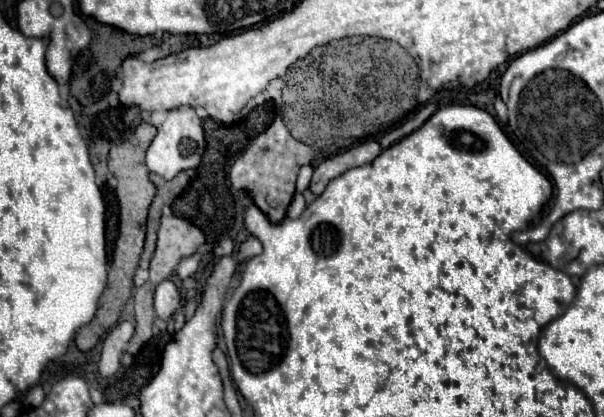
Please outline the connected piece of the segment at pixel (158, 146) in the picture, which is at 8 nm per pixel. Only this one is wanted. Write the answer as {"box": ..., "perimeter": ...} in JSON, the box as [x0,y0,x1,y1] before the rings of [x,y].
{"box":[147,108,205,180],"perimeter":[[[175,108],[167,114],[165,122],[161,124],[157,136],[153,138],[149,150],[147,150],[147,168],[165,180],[171,180],[183,170],[197,168],[201,162],[205,150],[205,138],[203,138],[203,126],[199,116],[193,108]]]}

